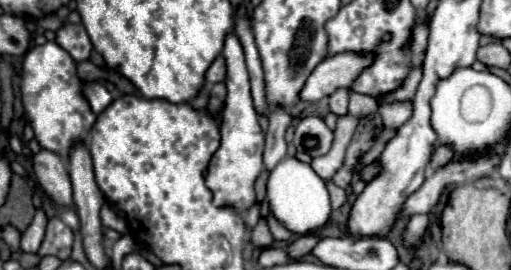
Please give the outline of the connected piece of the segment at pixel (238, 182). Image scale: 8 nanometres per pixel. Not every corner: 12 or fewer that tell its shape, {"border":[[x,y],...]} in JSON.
{"border":[[236,32],[222,56],[228,88],[222,142],[206,186],[216,206],[244,212],[264,170],[264,132],[252,106]]}

